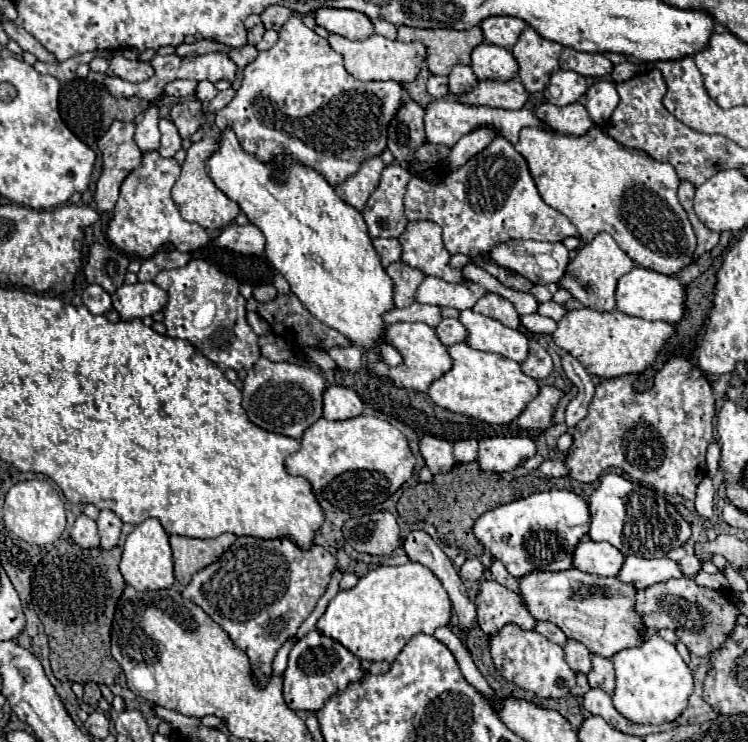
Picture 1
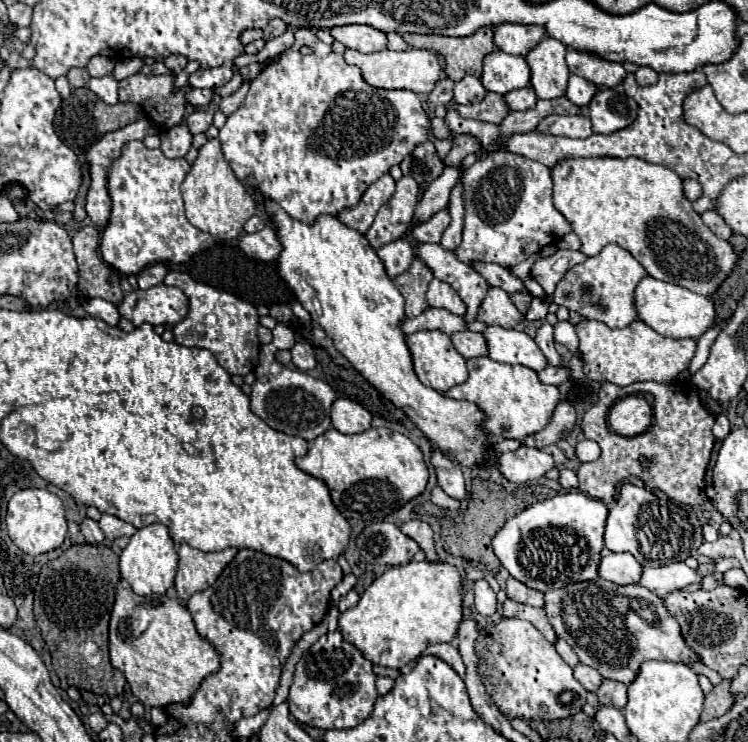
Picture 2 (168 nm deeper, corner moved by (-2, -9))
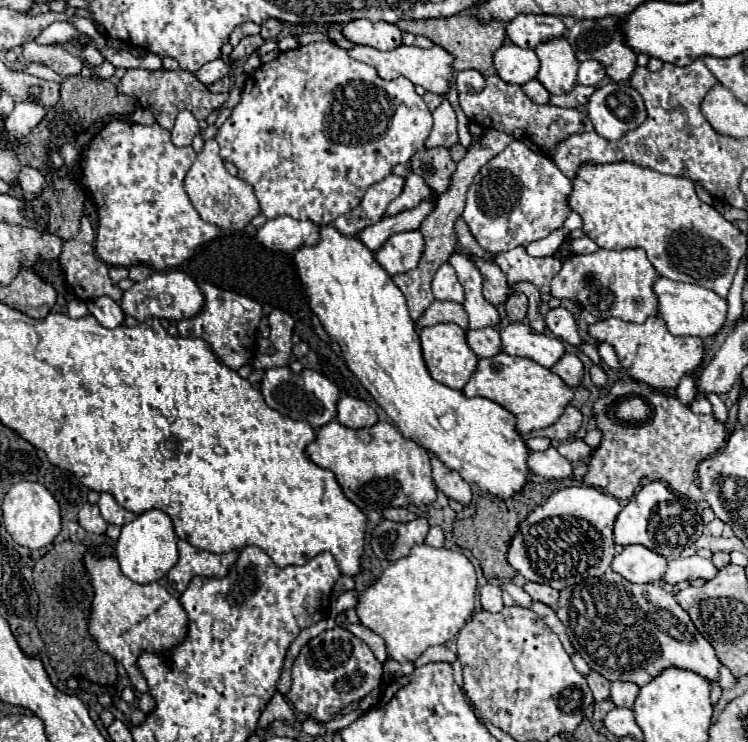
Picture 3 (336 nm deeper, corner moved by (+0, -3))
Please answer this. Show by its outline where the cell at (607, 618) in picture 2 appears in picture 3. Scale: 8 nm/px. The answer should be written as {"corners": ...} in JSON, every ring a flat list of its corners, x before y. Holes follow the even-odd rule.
{"corners":[[608,569,602,577,562,589,556,613,566,627,566,635,570,637,572,647,594,671,604,675,608,681,632,681,636,685,644,685,666,667,688,669,712,681,718,679,720,661,712,645,696,631,688,613,676,603,674,595,664,591,664,587,658,583,636,585]]}

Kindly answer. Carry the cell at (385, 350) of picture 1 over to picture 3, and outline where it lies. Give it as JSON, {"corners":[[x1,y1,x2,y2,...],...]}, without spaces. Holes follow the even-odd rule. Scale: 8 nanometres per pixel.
{"corners":[[320,225,320,243,316,243,316,247,300,247,300,251,294,253,294,263,300,271,300,281,304,283,310,309,318,315,326,333,340,345,346,365,354,377,370,391,402,435,436,453,448,469,458,471,468,483,476,483,490,495,506,499,518,493,530,473,526,467,528,447,514,427,514,415,490,399,468,399,462,391,450,389,430,377,422,359,414,321,406,309,406,297,394,285,392,277,376,263,374,253,358,237,346,237,334,225]]}

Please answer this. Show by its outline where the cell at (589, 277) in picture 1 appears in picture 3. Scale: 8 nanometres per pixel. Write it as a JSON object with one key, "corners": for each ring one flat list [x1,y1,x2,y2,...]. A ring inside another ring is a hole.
{"corners":[[598,249,596,253,590,255,576,255,570,257,562,263,562,269,554,275,552,279,552,297,558,299,570,299,578,303,582,309,590,311,598,319,608,319,608,317,618,317,622,321,632,321,632,323,644,323,650,315,656,315,656,297,652,291,652,283,658,279,656,269,648,261,644,249]]}

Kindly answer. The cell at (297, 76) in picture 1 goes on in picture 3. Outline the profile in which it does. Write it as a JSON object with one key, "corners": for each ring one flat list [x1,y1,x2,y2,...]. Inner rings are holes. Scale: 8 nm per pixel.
{"corners":[[316,41,316,43,310,43,310,45,296,47,292,51,280,53,274,61,260,65,252,75,248,75,248,79,244,83,244,91,242,91,242,101,232,109,232,115,218,129,214,139,220,145,220,157,224,161,234,163,238,167,238,177,254,187,254,193,256,193,256,197,260,201,262,213,268,219,274,219,274,217,280,217,280,215,288,215,292,219,300,219,300,221,312,219,312,223,324,225,324,223,332,223,336,217,340,217,340,215,352,211,354,207,358,207,362,197,364,197,364,193,366,193,366,189,372,183,376,183,376,181,384,179,386,175,390,175,394,165,408,163,410,157,418,149,424,147,430,131,432,131,432,113,426,107,424,99,414,91,414,85,408,79,398,77,398,79,392,79,392,81,384,81,384,79,378,77,374,67,350,59,348,53,344,49,340,49,336,43,332,43,332,41]]}

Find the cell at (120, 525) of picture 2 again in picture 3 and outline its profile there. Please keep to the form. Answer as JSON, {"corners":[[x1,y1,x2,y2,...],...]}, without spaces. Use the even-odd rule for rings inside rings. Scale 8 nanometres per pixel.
{"corners":[[102,493,100,495,100,501,98,501,98,507,100,507,100,513,104,517,106,523,112,523,112,525,126,525,130,523,132,519,136,519,136,515,132,511,126,511,124,507,120,507,112,495,108,493]]}

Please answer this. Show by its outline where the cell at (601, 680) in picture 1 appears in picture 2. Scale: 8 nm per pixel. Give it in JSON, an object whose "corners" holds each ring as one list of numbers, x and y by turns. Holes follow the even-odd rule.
{"corners":[[602,681,600,689,596,691,598,699,602,705,608,707,618,707,624,709,628,703,628,687,624,683,616,683,616,681]]}

